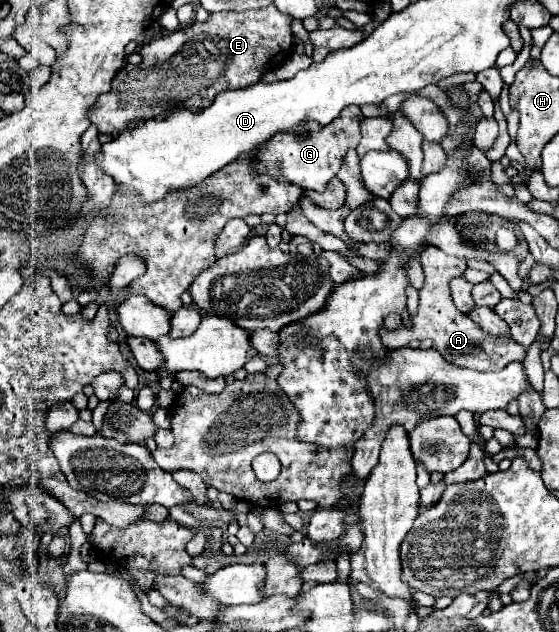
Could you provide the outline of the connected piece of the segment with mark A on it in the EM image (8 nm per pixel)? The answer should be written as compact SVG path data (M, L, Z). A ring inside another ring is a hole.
M428 246L422 254L422 264L424 264L426 278L424 278L424 286L420 288L418 310L410 316L412 326L410 328L400 326L398 330L386 330L382 326L380 338L386 348L400 348L400 346L408 346L412 340L430 338L434 342L434 348L444 356L444 360L472 370L500 370L514 360L524 360L526 350L520 344L516 344L510 336L504 336L502 340L490 340L490 336L486 336L478 328L478 324L474 324L468 316L462 316L454 308L452 296L448 292L448 272L464 272L466 270L464 260L446 256L438 248Z

